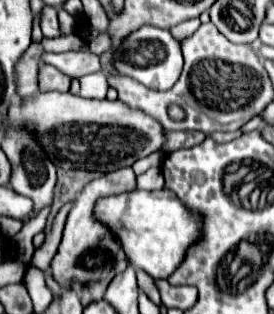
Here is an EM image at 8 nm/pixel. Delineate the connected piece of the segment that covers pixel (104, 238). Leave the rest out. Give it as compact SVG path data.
M130 167L106 173L100 179L94 179L92 183L88 183L82 189L78 199L74 201L72 211L68 213L66 227L64 227L64 237L62 237L60 247L58 247L58 253L54 255L54 259L50 263L50 275L58 285L62 285L66 289L72 281L76 281L76 285L94 283L94 281L100 281L112 269L114 259L122 249L120 249L120 243L110 233L110 229L104 227L102 223L98 223L92 217L92 209L94 209L96 199L100 199L100 197L118 195L118 193L134 191L134 189L136 189L136 175Z

